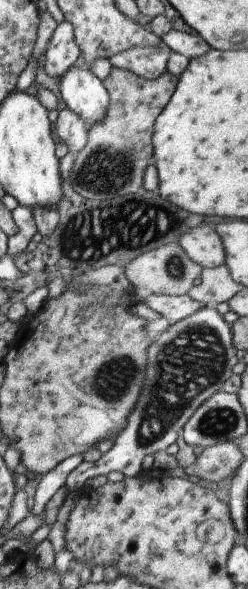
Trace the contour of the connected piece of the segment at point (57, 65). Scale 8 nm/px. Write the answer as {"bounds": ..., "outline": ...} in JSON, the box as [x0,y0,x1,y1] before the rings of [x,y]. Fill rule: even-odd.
{"bounds":[42,19,80,80],"outline":[[[63,19],[53,30],[42,68],[49,77],[57,77],[59,80],[80,57],[79,47],[74,41],[73,26]]]}

